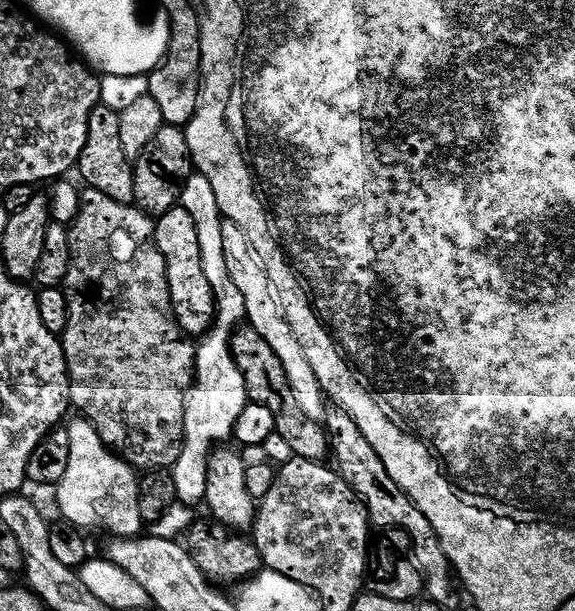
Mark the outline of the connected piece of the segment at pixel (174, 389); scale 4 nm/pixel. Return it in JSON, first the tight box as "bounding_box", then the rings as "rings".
{"bounding_box":[59,188,195,472],"rings":[[[85,188],[80,191],[80,206],[78,208],[77,215],[73,218],[72,222],[68,223],[67,229],[69,232],[69,247],[71,248],[71,264],[67,268],[67,276],[63,283],[63,291],[66,298],[66,307],[69,310],[69,314],[66,316],[66,328],[59,335],[60,342],[63,350],[63,356],[66,358],[66,371],[69,374],[69,400],[72,409],[76,411],[78,415],[88,418],[90,424],[97,430],[97,435],[100,436],[102,444],[108,446],[118,458],[125,459],[130,466],[136,468],[141,472],[148,472],[154,468],[169,468],[172,467],[173,462],[179,456],[181,451],[181,441],[185,439],[185,429],[183,428],[183,412],[185,411],[185,392],[193,385],[193,359],[195,357],[195,346],[192,341],[187,337],[184,330],[177,323],[177,317],[173,314],[173,304],[169,301],[169,285],[167,284],[167,276],[165,275],[165,261],[163,256],[159,252],[159,248],[155,244],[153,239],[153,228],[155,222],[152,217],[149,217],[140,207],[130,204],[128,202],[120,202],[119,200],[111,200],[111,196],[107,196],[103,192],[92,188]]]}

